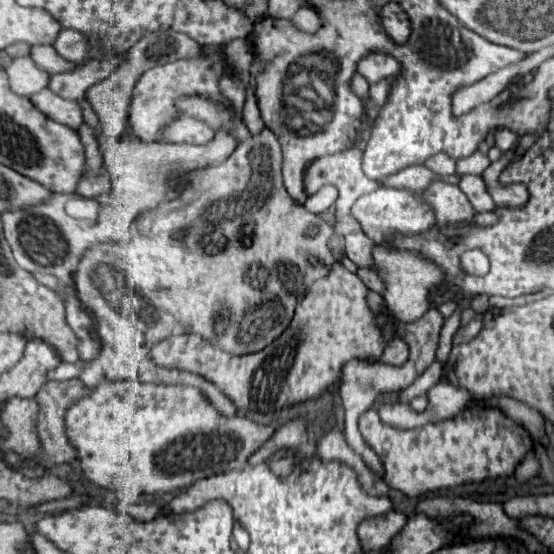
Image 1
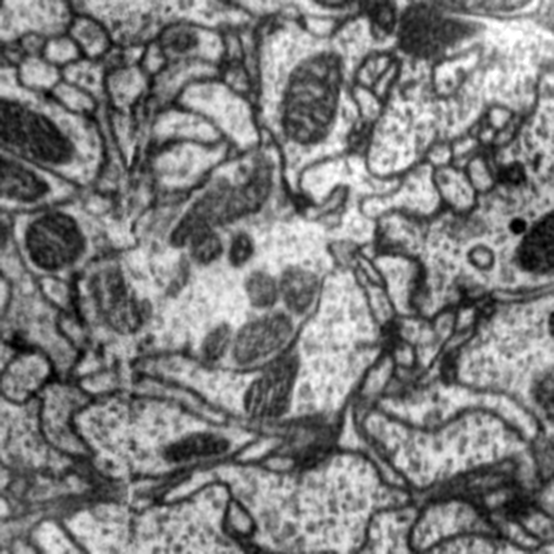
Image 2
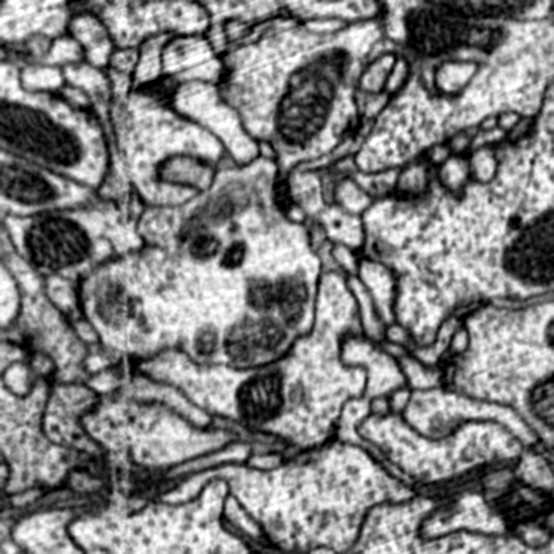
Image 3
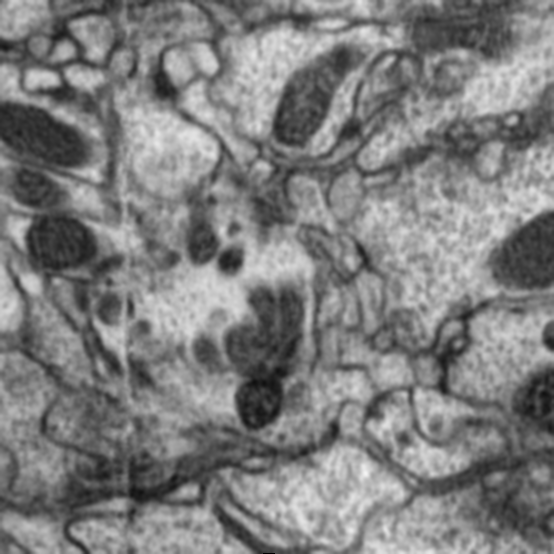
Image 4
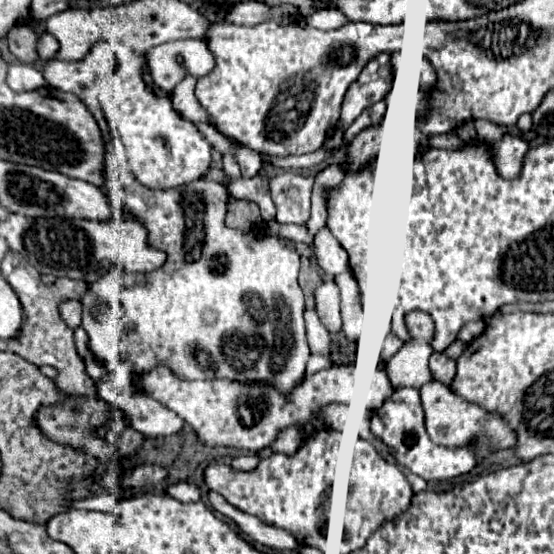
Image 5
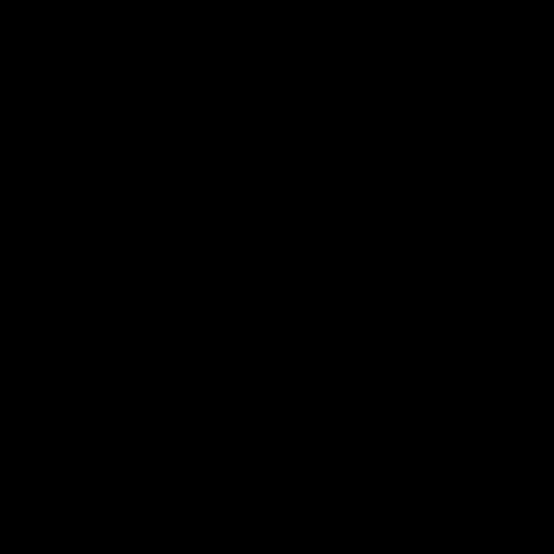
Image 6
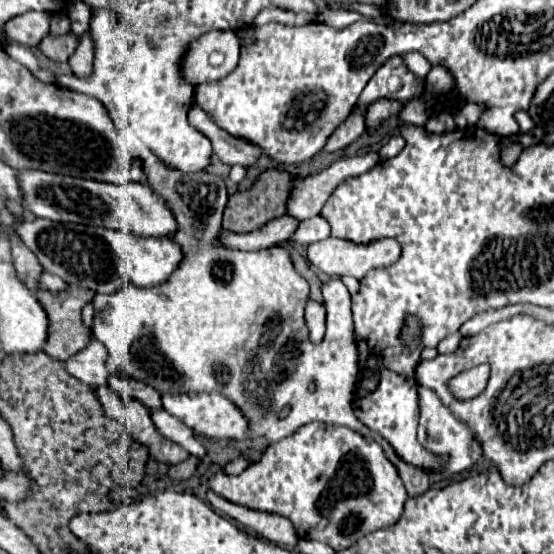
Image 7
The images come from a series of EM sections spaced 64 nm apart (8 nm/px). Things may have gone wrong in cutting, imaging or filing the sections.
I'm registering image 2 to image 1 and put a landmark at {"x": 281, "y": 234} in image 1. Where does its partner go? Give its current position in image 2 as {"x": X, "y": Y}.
{"x": 285, "y": 239}

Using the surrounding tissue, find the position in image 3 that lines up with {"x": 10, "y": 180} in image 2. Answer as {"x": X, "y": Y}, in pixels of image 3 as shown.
{"x": 8, "y": 181}

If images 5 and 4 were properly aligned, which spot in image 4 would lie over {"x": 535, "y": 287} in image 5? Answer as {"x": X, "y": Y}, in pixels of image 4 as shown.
{"x": 519, "y": 285}

